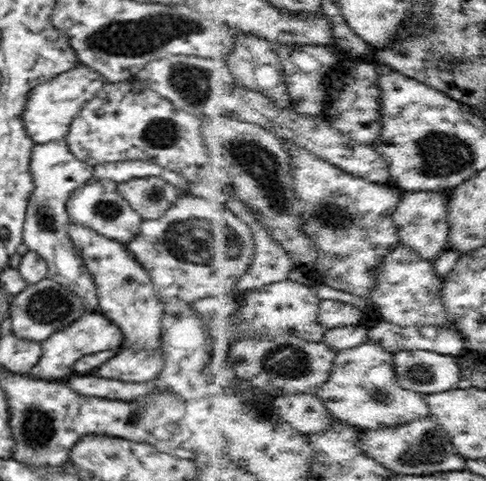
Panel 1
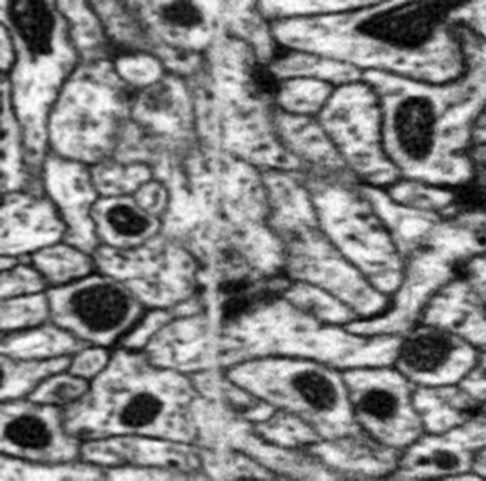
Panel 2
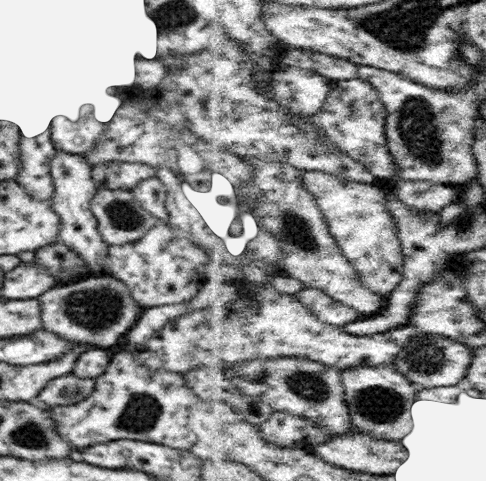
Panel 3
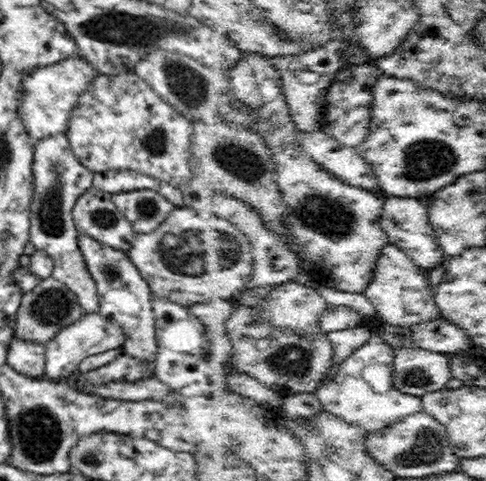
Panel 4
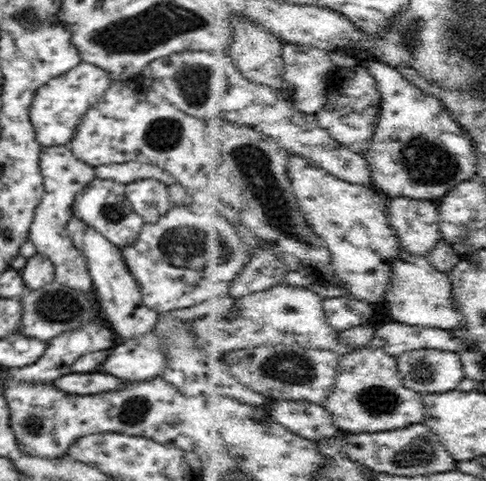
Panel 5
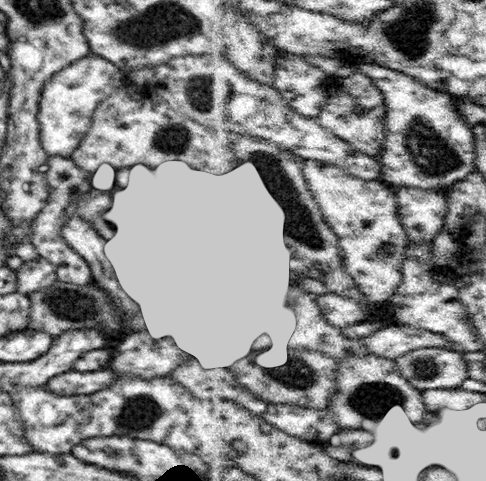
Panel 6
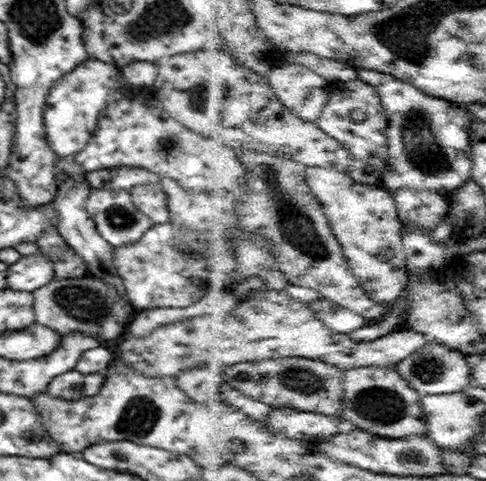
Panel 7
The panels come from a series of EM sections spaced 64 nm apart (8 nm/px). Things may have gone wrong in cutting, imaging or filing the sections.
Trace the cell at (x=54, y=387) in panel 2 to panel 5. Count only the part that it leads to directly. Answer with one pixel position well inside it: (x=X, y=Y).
(x=83, y=384)

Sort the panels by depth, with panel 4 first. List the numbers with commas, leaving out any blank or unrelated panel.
4, 1, 5, 6, 7, 3, 2

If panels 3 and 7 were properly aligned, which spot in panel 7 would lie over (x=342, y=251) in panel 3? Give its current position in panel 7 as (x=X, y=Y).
(x=347, y=257)

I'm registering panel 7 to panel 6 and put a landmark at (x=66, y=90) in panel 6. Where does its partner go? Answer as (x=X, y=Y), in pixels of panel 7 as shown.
(x=63, y=94)

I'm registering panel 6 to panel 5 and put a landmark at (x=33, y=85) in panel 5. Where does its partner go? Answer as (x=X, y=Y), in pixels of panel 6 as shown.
(x=37, y=76)

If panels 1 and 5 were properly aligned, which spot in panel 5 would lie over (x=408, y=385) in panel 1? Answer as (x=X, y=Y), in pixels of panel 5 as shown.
(x=408, y=386)

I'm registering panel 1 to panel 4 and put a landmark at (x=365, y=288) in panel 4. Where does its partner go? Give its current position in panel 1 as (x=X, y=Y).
(x=363, y=287)

